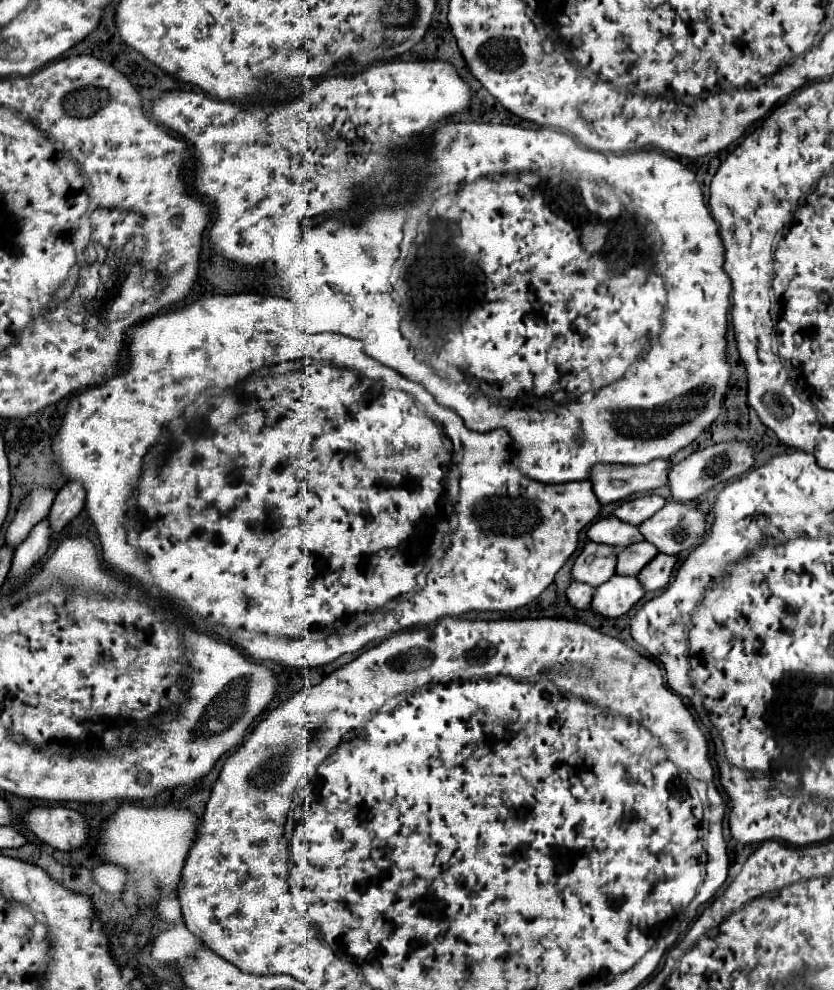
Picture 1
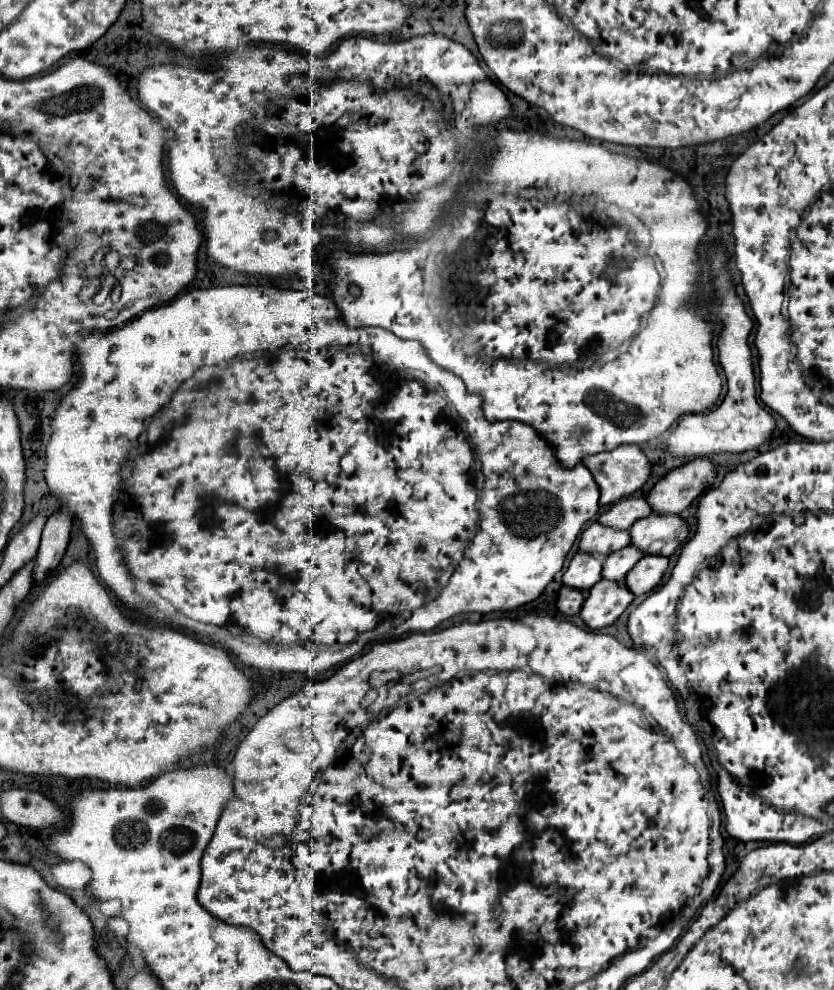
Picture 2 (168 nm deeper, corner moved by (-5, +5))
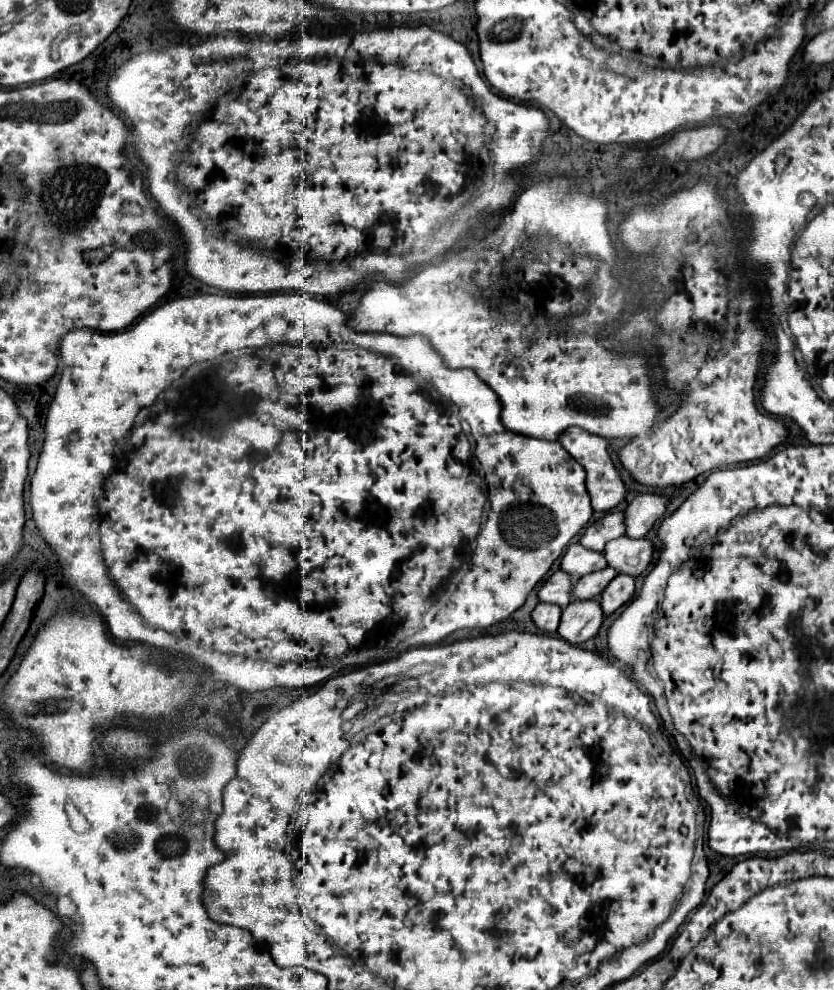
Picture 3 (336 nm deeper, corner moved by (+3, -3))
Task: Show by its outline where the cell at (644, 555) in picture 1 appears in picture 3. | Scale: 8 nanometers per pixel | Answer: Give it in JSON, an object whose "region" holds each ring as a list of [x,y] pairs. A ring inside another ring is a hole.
{"region":[[[605,568],[601,572],[593,572],[589,576],[579,578],[571,588],[571,600],[595,600],[599,598],[599,592],[605,590],[605,586],[615,578],[613,568]]]}

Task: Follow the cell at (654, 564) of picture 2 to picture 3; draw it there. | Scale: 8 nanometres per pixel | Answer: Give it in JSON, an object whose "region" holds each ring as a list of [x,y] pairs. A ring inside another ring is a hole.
{"region":[[[617,574],[617,576],[609,582],[609,586],[601,592],[599,604],[601,604],[603,614],[609,616],[609,614],[613,614],[619,606],[627,604],[627,602],[631,600],[633,592],[635,592],[635,578],[625,576],[625,574]]]}

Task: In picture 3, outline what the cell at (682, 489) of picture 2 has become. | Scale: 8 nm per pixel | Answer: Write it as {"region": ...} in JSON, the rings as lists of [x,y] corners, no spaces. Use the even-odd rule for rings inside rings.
{"region":[[[639,494],[625,508],[625,536],[643,538],[655,524],[659,516],[663,516],[667,504],[667,496],[659,494]]]}

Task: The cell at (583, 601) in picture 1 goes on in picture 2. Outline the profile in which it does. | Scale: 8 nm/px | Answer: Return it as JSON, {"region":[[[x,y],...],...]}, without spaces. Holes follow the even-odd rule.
{"region":[[[563,586],[559,590],[559,598],[557,598],[557,608],[567,614],[567,616],[573,616],[573,614],[579,614],[581,612],[581,606],[585,602],[585,596],[583,592],[579,592],[577,588],[571,588],[571,586]]]}

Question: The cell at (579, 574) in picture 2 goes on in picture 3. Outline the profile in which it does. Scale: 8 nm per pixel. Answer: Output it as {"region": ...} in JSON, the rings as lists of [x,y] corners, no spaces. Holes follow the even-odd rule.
{"region":[[[557,570],[539,588],[539,592],[537,592],[539,602],[549,602],[549,604],[557,604],[557,606],[565,608],[571,602],[571,586],[573,586],[573,582],[571,582],[569,574]]]}

